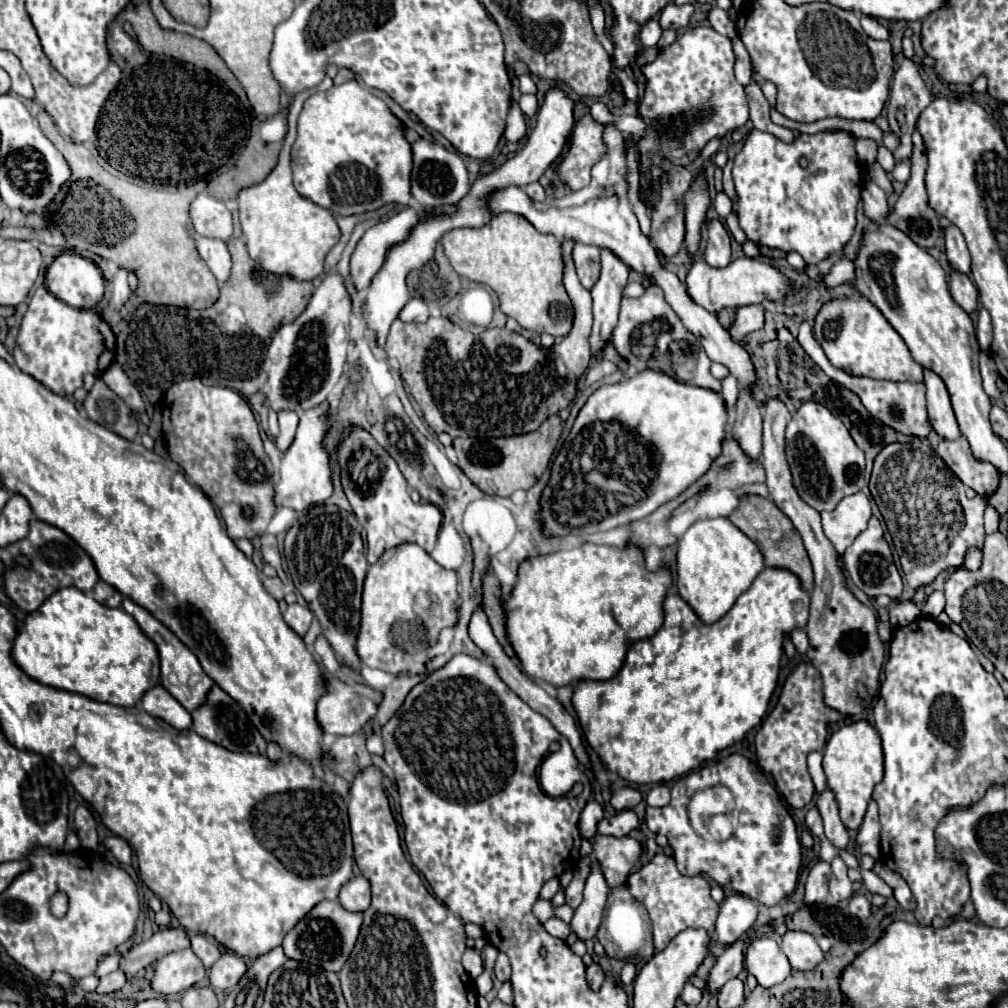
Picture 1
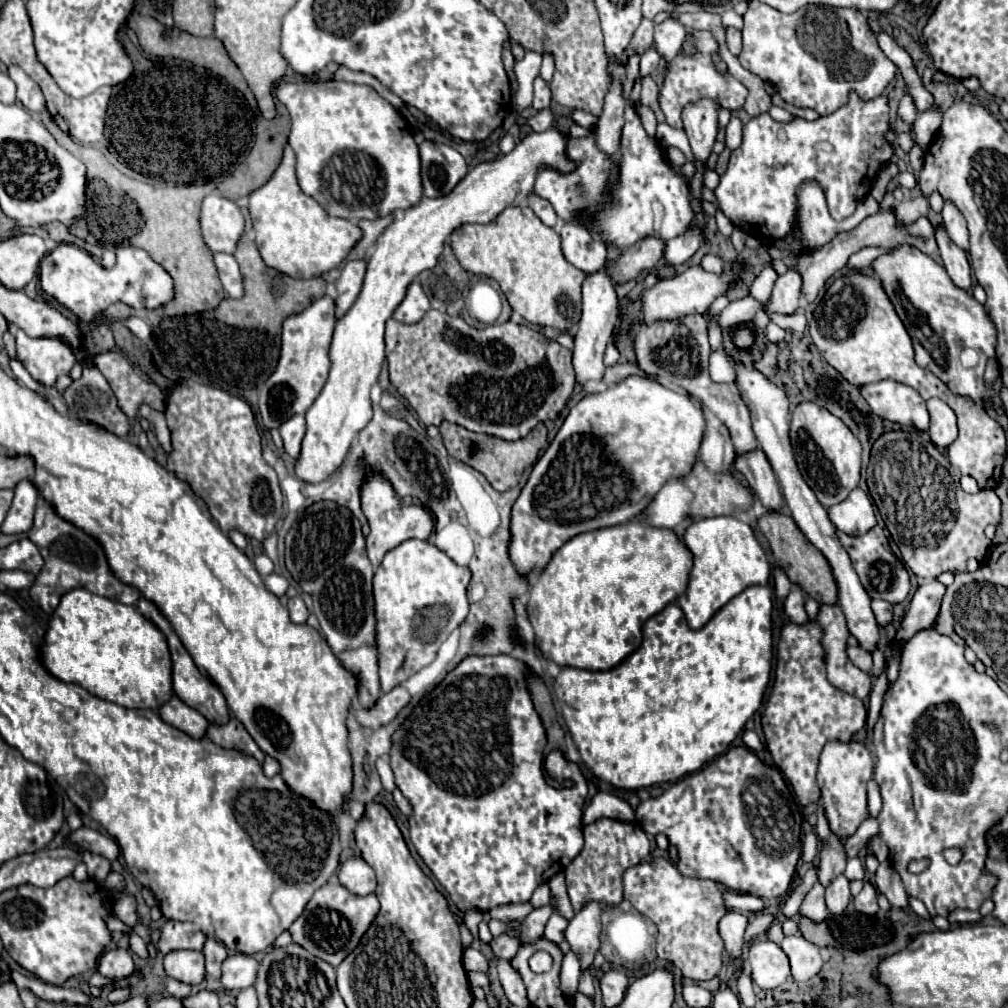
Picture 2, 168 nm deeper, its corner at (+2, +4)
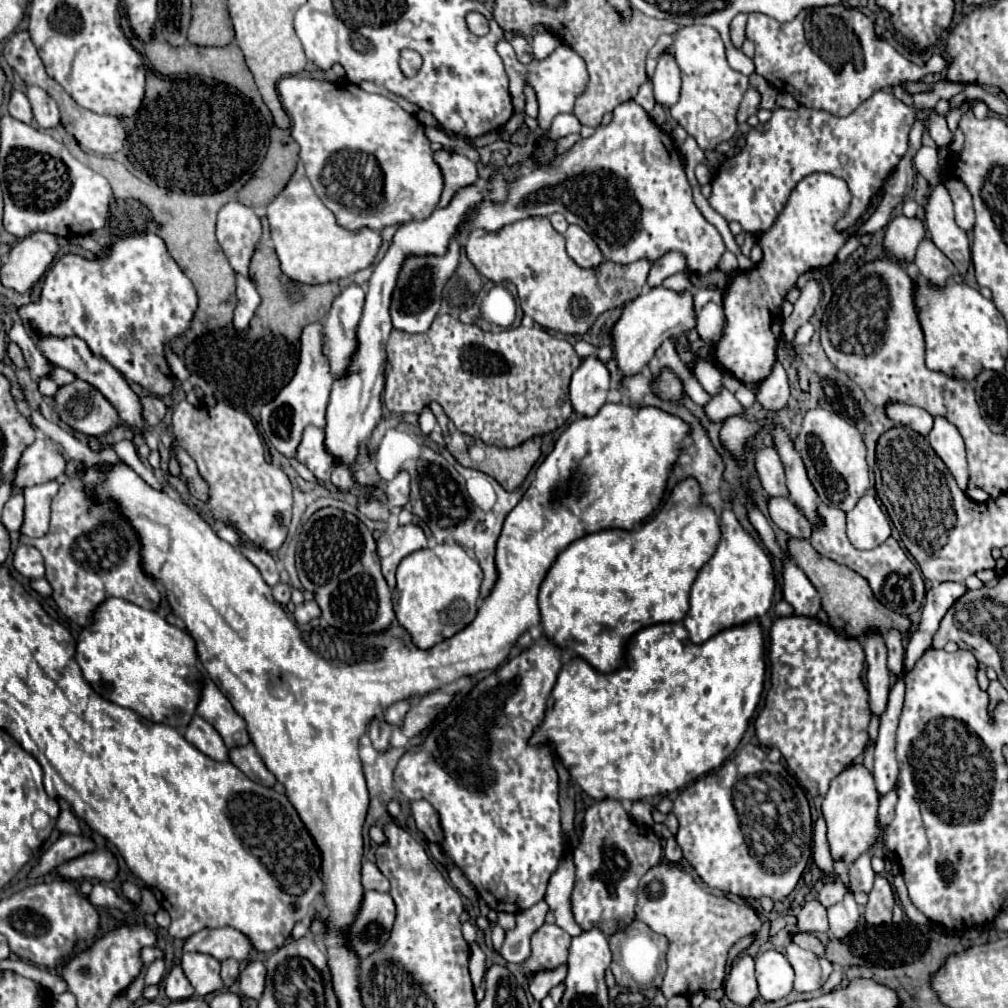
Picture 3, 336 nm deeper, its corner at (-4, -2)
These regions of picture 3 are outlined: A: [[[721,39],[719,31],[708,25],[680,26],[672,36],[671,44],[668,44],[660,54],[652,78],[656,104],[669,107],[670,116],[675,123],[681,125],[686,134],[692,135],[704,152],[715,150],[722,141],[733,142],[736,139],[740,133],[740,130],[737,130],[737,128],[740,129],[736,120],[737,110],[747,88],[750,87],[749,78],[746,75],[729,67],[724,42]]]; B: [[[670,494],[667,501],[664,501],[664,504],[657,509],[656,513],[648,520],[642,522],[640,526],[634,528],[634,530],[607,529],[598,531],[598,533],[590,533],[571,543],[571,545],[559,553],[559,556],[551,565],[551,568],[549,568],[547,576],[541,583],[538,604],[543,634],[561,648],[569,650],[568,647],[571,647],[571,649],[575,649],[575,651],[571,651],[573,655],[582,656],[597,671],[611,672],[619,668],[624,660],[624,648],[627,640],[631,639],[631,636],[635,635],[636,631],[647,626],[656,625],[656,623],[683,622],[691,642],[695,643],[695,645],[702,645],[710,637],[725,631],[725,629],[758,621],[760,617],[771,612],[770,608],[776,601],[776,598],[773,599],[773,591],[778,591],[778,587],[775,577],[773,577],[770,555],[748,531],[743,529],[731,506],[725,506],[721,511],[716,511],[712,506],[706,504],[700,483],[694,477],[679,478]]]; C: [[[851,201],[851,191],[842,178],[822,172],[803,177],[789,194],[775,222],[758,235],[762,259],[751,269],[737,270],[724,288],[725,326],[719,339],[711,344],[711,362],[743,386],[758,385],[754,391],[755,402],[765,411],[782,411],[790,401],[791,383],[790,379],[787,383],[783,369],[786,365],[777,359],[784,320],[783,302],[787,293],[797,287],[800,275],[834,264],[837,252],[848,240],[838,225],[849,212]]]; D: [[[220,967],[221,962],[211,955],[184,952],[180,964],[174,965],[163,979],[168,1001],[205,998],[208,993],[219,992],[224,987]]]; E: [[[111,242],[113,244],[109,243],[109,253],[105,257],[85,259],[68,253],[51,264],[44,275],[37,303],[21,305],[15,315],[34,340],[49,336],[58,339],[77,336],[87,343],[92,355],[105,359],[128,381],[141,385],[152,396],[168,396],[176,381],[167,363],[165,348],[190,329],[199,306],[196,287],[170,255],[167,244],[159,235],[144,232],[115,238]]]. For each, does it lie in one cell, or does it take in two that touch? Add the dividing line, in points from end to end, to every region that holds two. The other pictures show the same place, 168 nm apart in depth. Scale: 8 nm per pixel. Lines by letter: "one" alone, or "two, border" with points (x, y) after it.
A: two, border (663, 51), (667, 51), (674, 59), (679, 70), (681, 82), (678, 99), (669, 107)
B: two, border (719, 511), (720, 538), (714, 552), (694, 578), (689, 592), (688, 611), (682, 621)
C: two, border (777, 362), (772, 366), (766, 379), (757, 384)
D: two, border (180, 964), (182, 971), (193, 987), (194, 996)
E: one

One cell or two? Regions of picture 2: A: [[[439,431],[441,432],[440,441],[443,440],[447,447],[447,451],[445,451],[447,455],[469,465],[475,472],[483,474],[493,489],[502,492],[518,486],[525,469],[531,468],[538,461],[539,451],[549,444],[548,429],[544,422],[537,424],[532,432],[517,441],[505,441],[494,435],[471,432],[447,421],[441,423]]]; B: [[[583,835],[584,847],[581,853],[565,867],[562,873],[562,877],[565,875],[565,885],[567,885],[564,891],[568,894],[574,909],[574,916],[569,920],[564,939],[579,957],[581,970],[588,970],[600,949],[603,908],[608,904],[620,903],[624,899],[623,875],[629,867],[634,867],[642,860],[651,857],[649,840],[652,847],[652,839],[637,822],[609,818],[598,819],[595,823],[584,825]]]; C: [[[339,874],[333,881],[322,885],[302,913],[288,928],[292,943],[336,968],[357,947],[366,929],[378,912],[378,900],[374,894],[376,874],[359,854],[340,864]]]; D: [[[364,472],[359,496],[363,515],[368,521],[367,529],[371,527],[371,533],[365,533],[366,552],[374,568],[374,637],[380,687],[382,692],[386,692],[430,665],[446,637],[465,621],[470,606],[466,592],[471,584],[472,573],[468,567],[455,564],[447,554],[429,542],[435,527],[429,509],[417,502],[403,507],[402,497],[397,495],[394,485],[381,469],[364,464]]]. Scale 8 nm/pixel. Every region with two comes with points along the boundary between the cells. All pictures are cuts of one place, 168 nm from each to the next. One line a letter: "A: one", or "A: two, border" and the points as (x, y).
A: one
B: two, border (603, 906), (597, 900), (589, 900), (579, 910), (574, 912)
C: two, border (334, 880), (353, 895), (360, 896), (373, 893)
D: two, border (427, 540), (417, 538), (403, 540), (391, 548), (374, 568)

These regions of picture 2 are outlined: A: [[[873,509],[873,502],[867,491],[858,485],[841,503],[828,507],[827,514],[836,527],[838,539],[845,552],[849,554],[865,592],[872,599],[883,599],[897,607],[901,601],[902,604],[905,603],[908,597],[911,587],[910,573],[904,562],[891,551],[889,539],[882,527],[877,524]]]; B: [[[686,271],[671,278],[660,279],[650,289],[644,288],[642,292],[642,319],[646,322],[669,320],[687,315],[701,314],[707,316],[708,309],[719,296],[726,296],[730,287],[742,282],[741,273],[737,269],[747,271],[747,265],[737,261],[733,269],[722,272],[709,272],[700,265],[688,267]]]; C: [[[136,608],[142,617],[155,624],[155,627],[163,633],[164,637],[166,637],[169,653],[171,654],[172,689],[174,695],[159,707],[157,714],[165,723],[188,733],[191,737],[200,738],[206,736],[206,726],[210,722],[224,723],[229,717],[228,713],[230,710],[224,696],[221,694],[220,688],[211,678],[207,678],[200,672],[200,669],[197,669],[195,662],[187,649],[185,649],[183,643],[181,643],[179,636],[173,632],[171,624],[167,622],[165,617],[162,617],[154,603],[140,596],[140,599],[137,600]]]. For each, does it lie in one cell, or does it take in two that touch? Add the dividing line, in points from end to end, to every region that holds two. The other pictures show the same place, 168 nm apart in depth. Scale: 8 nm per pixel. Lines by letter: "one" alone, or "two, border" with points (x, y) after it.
A: two, border (876, 524), (863, 534), (854, 535), (842, 531), (837, 532)
B: one
C: two, border (174, 693), (185, 703), (195, 708), (209, 722)

